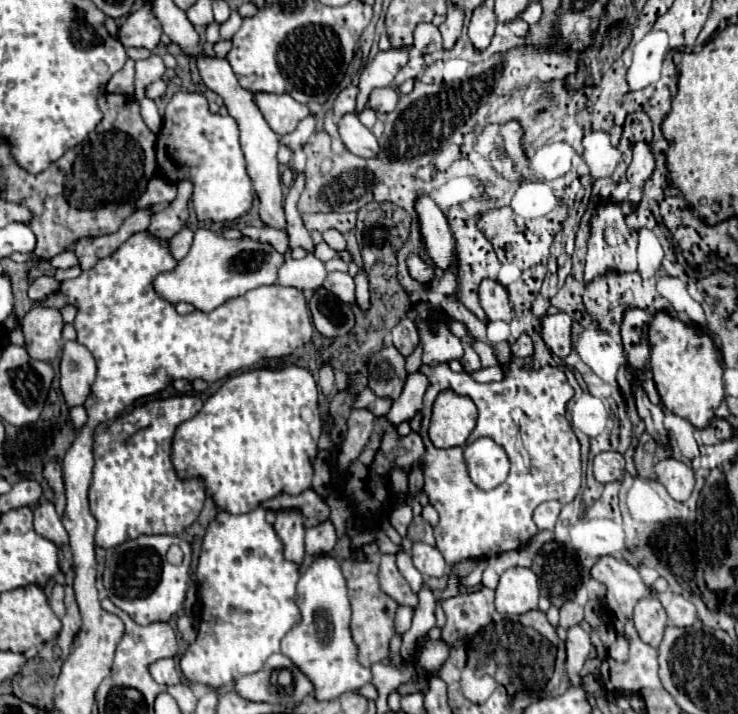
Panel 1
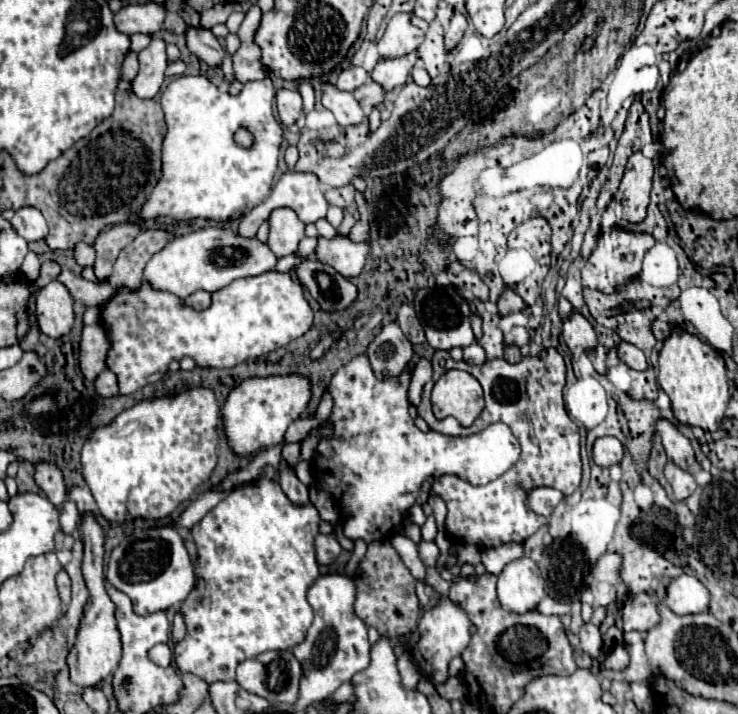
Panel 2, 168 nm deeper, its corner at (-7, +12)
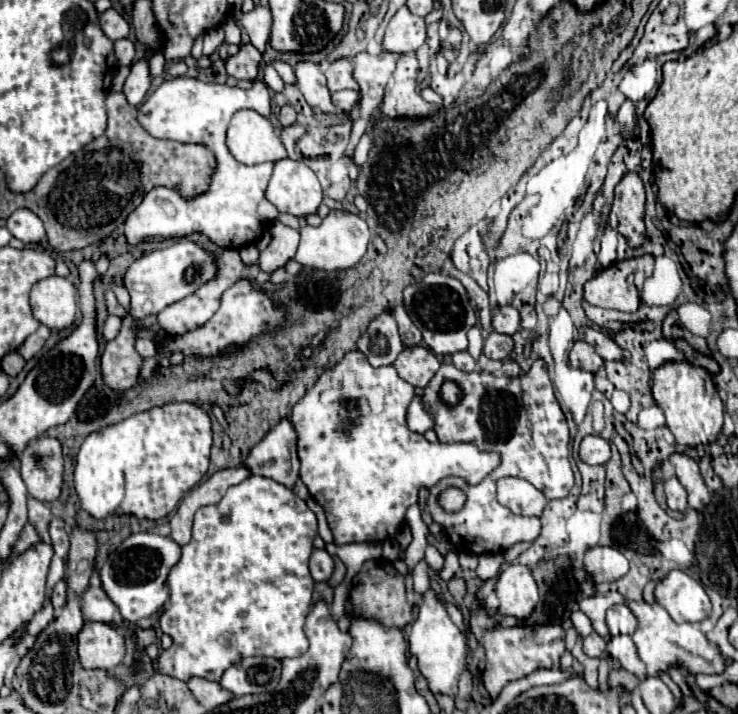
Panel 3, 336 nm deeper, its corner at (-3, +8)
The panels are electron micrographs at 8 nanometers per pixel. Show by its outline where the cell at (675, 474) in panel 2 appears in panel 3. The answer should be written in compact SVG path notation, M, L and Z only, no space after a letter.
M672 476L668 482L664 482L664 490L666 490L666 498L668 498L668 508L686 512L686 508L688 508L686 488L680 484L680 480L676 476Z

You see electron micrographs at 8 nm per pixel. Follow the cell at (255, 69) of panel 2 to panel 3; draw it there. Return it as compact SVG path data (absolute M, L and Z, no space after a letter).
M246 44L240 46L240 52L226 62L226 70L238 80L256 80L260 76L260 62L262 54L252 44Z

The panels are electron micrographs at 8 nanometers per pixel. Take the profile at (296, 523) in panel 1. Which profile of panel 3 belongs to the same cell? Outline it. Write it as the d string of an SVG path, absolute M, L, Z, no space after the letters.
M288 418L280 420L270 432L250 450L243 466L252 474L264 474L288 488L298 480L296 430Z

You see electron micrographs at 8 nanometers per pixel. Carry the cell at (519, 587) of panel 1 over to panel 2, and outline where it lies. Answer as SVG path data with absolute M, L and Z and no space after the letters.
M526 556L508 562L498 576L498 598L504 610L524 614L536 608L544 596L546 592L540 568Z

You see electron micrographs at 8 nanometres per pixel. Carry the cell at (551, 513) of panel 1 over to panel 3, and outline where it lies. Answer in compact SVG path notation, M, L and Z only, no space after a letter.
M500 478L498 480L498 502L518 516L540 516L548 498L520 478Z

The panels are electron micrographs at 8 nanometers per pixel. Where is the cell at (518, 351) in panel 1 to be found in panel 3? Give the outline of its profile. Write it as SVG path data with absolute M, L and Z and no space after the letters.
M490 332L488 338L484 340L484 348L482 354L490 360L506 360L510 356L514 348L514 342L510 336L506 334L498 334L498 332Z

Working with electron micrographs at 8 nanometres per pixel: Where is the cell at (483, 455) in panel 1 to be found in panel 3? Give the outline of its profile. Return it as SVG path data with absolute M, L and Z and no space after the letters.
M352 350L348 352L336 366L324 370L318 378L318 382L308 390L304 392L304 396L296 402L296 406L292 408L292 414L290 414L290 420L298 432L298 456L300 456L300 480L308 486L312 498L324 508L326 512L326 520L328 520L328 526L334 534L334 542L336 544L350 544L350 542L384 542L384 540L394 540L396 534L400 532L402 524L404 524L404 516L406 516L406 510L410 504L414 504L418 500L418 492L420 488L430 488L434 484L438 484L440 478L446 478L446 476L462 476L464 480L468 480L470 484L478 484L484 476L488 476L498 464L500 464L500 458L498 454L494 452L478 452L478 448L474 444L432 444L428 442L422 434L416 434L412 432L408 426L406 426L406 408L410 404L410 400L414 398L414 386L408 384L406 380L402 380L396 372L394 366L380 366L380 368L372 368L368 364L368 358L360 352L360 350Z

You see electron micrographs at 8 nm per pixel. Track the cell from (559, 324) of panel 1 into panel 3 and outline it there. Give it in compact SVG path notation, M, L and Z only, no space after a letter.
M584 340L574 342L572 352L570 352L570 364L574 368L580 368L580 370L586 370L586 372L592 372L592 374L598 374L600 370L604 370L604 360Z

